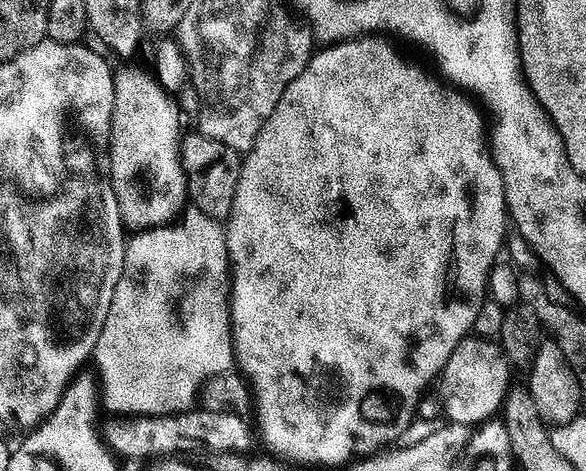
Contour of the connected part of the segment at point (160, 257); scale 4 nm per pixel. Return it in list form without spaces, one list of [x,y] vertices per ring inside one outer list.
[[[188,205],[179,212],[178,218],[175,221],[166,223],[163,227],[145,227],[137,230],[133,235],[136,236],[134,236],[133,239],[131,236],[131,238],[125,242],[122,277],[118,277],[118,285],[114,285],[114,295],[110,301],[110,307],[106,313],[106,319],[102,321],[102,333],[98,333],[98,341],[96,342],[96,349],[94,352],[94,361],[96,359],[97,367],[95,367],[95,370],[98,372],[98,382],[102,392],[102,407],[103,410],[112,417],[153,417],[155,415],[177,415],[183,411],[191,411],[197,406],[200,390],[203,389],[204,384],[207,383],[208,379],[214,377],[218,373],[226,373],[227,371],[233,370],[234,367],[234,356],[232,354],[232,309],[230,306],[230,300],[232,297],[232,276],[228,266],[228,250],[226,249],[224,227],[222,226],[221,220],[206,217],[206,213],[202,213],[197,207]]]

